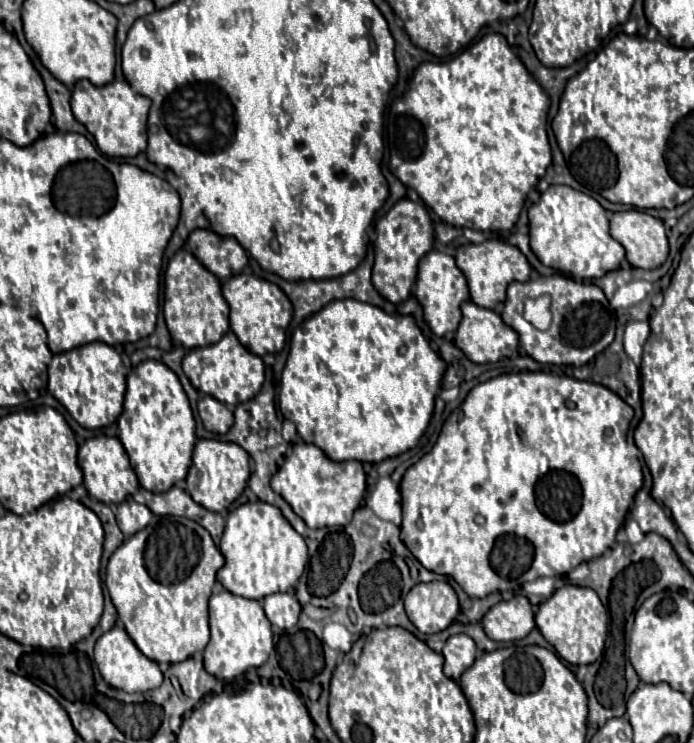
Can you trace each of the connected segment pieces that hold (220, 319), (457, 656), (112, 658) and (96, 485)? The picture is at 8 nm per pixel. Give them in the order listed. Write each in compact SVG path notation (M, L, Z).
M179 249L167 265L163 315L171 337L185 349L213 345L229 331L229 307L221 295L219 279L185 249Z
M453 635L445 641L443 657L445 657L445 675L457 683L461 673L469 665L473 665L477 657L475 641L469 635Z
M115 625L107 633L103 633L94 647L94 662L97 663L97 669L101 677L113 685L115 689L121 689L125 693L145 693L149 689L157 689L163 681L163 673L157 667L155 661L147 659L131 641L131 637L125 633L121 625Z
M103 435L103 437L87 439L79 447L77 465L83 471L83 485L85 485L87 493L91 497L95 497L97 501L101 501L101 503L119 505L121 501L125 501L133 493L137 493L137 489L139 489L139 481L137 481L137 475L135 475L131 463L129 463L127 451L125 451L123 443L117 437L105 437Z

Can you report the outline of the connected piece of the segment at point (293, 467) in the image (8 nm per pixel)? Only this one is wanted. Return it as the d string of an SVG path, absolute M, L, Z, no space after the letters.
M299 443L293 445L281 471L273 475L271 487L311 529L327 525L347 525L355 509L363 503L365 471L359 461L335 463L325 457L325 453L317 445Z

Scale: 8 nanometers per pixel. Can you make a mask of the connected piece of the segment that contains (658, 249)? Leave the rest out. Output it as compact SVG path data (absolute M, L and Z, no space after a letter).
M629 209L613 213L611 237L627 251L627 261L639 269L657 269L665 263L669 245L663 221L647 215L645 211Z

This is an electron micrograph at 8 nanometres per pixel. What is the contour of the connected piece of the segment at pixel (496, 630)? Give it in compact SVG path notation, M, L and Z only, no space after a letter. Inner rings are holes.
M517 595L511 601L493 605L483 617L483 629L487 637L501 643L525 639L533 627L533 607L525 595Z

